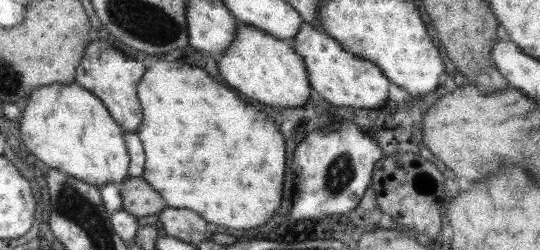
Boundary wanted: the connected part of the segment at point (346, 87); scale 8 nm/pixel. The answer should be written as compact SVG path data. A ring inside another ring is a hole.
M302 20L301 28L291 42L293 49L305 62L306 74L312 90L318 92L332 106L352 106L352 108L380 108L386 100L388 80L373 62L361 59L346 51L337 39L330 38L320 28Z

